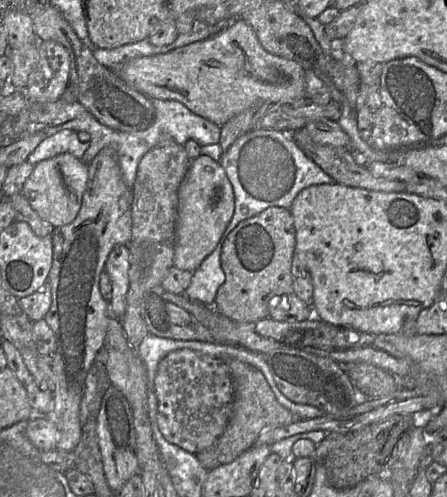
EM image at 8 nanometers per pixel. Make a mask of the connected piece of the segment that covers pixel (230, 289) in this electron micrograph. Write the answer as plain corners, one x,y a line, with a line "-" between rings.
269,207
240,222
222,245
220,263
225,281
217,290
214,309
241,323
255,323
269,317
273,303
280,296
293,292
291,267
295,245
294,220
289,209

